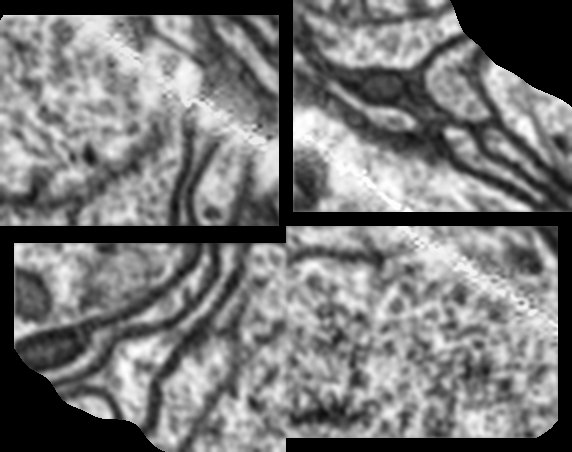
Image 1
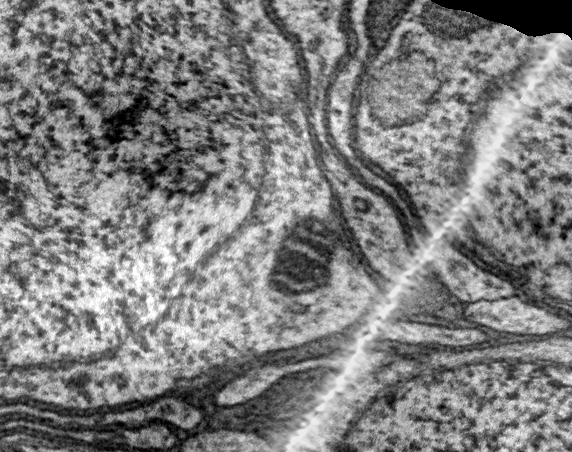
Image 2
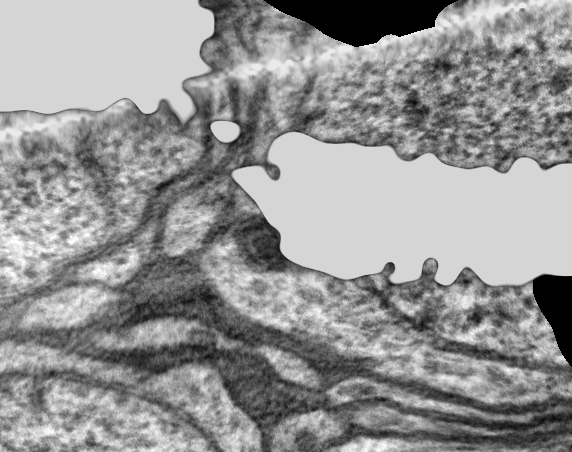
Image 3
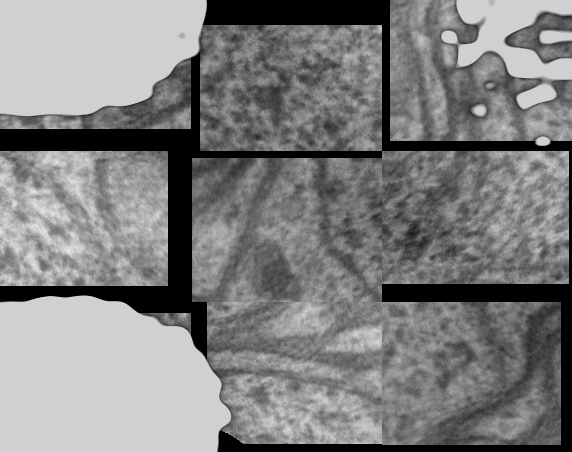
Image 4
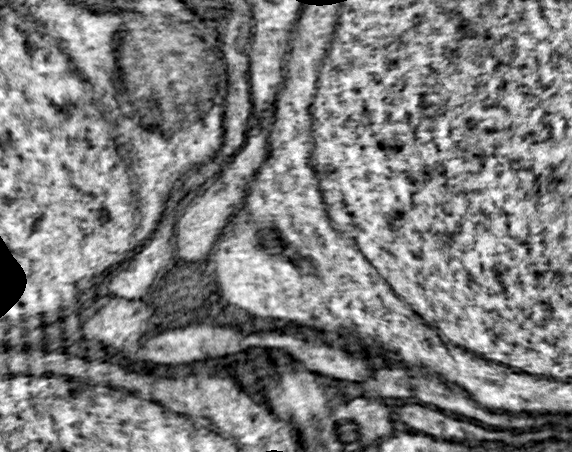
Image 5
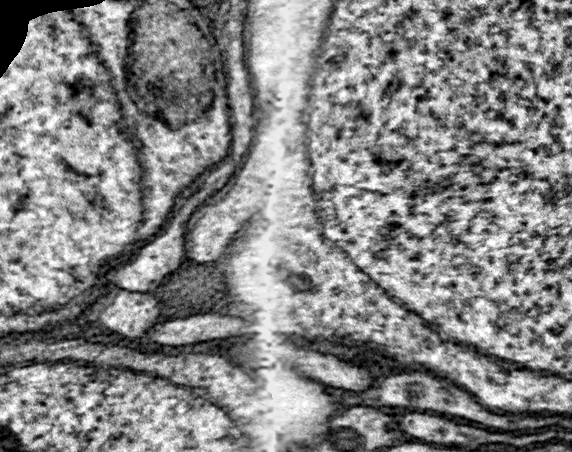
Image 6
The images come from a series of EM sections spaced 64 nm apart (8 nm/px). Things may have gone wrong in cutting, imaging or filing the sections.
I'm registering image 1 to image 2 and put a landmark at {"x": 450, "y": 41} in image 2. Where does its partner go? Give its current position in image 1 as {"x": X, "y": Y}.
{"x": 47, "y": 280}

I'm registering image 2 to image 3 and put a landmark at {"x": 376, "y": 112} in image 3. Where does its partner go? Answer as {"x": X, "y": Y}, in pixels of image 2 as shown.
{"x": 180, "y": 108}

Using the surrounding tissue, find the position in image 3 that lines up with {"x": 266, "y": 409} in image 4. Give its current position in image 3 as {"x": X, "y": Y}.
{"x": 42, "y": 418}

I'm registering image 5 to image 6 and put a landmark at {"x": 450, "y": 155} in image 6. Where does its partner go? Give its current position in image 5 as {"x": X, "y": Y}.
{"x": 445, "y": 142}

